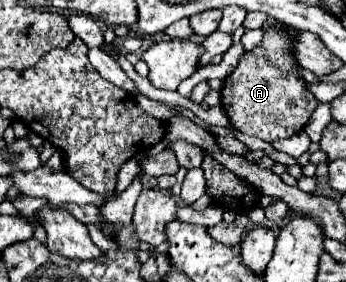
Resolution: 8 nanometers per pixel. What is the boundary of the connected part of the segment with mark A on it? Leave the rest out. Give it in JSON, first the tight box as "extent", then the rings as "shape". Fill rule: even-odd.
{"extent":[220,20,318,142],"shape":[[[268,20],[262,30],[262,42],[244,52],[234,72],[224,80],[224,88],[220,90],[220,106],[240,132],[256,136],[264,142],[274,142],[298,134],[318,106],[318,100],[310,94],[310,90],[306,90],[302,68],[294,62],[294,54],[290,54],[294,30],[278,20]],[[274,26],[282,26],[282,30],[274,30]]]}

